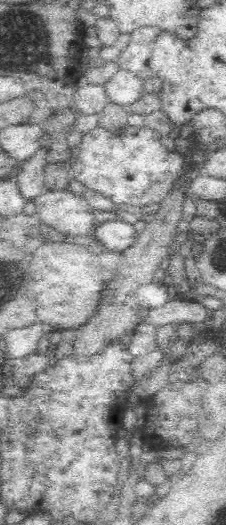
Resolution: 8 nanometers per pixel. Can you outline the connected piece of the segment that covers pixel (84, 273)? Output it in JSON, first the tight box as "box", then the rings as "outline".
{"box":[31,243,103,329],"outline":[[[47,243],[33,253],[31,265],[33,305],[37,319],[49,323],[53,329],[75,329],[95,315],[101,293],[103,277],[99,273],[97,257],[83,245],[75,243]]]}

